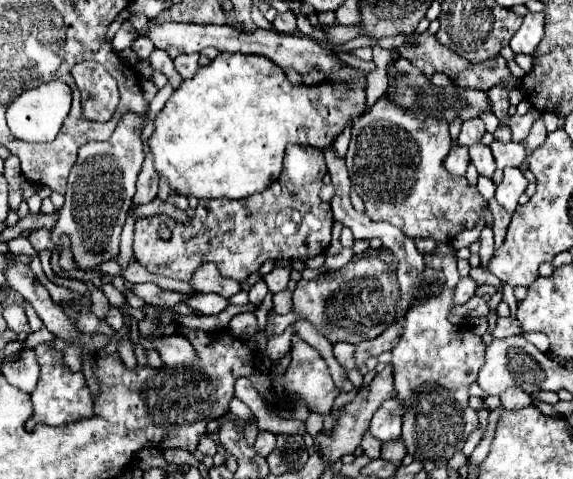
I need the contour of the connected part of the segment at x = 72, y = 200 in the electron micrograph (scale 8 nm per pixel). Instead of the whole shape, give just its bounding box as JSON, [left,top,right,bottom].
[51,112,149,270]

